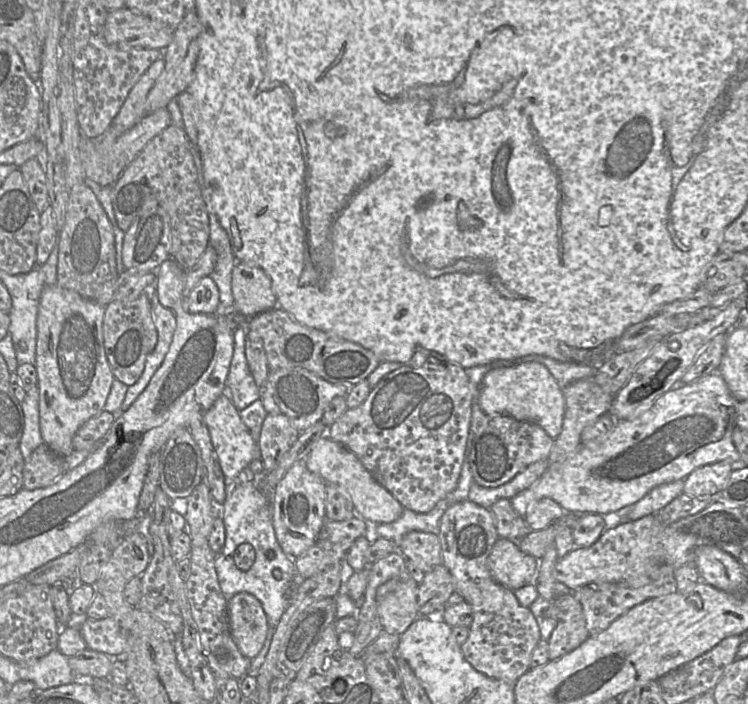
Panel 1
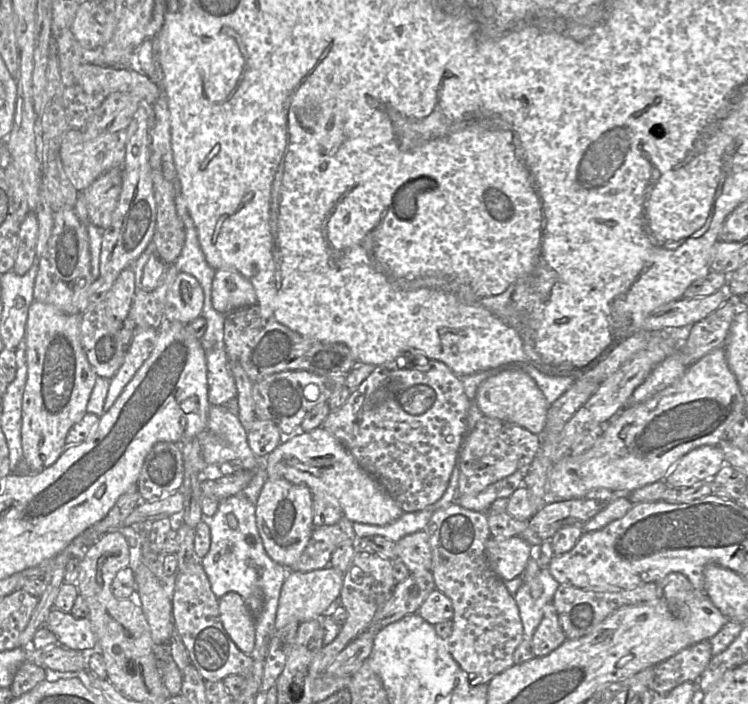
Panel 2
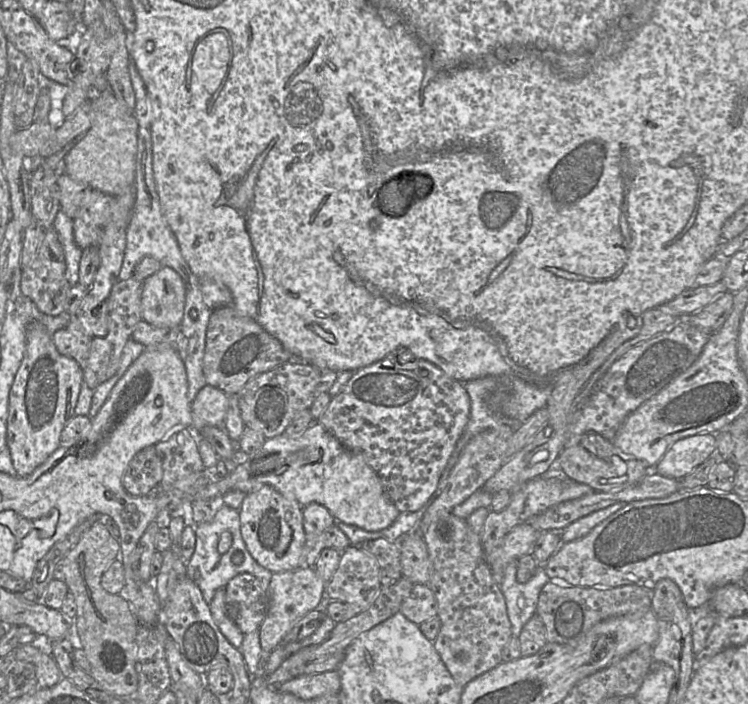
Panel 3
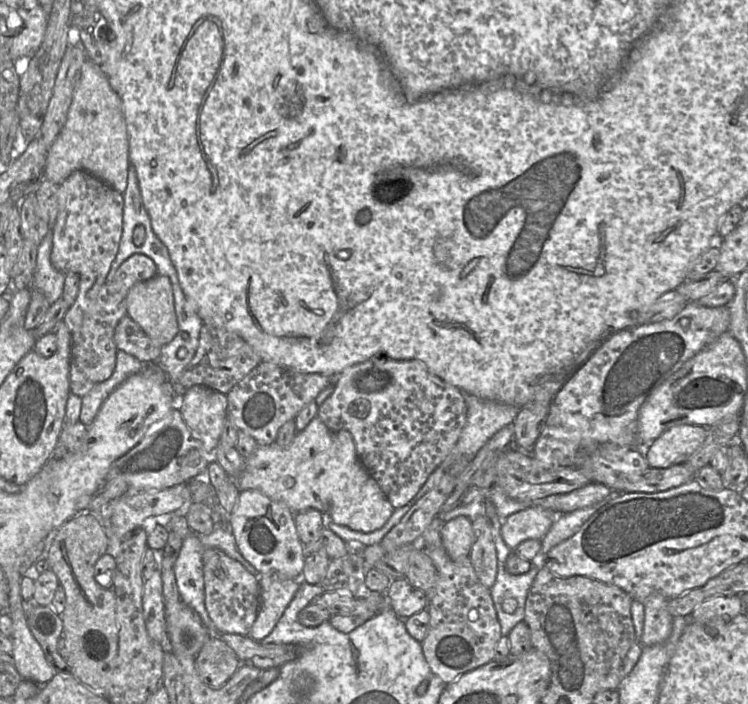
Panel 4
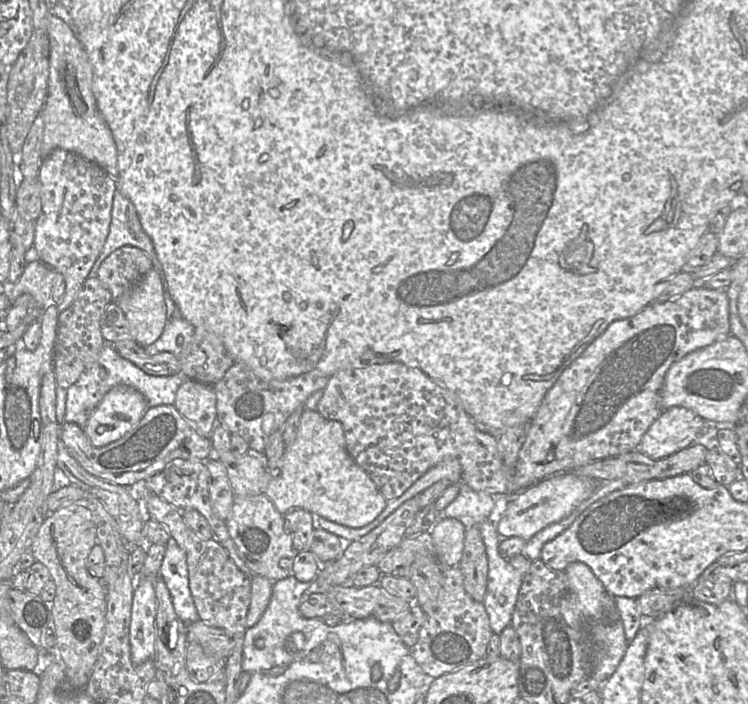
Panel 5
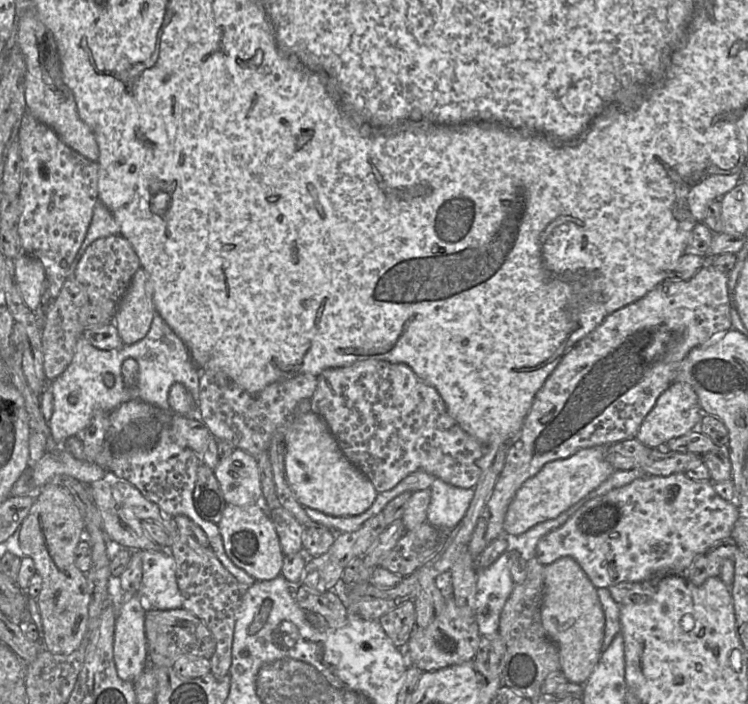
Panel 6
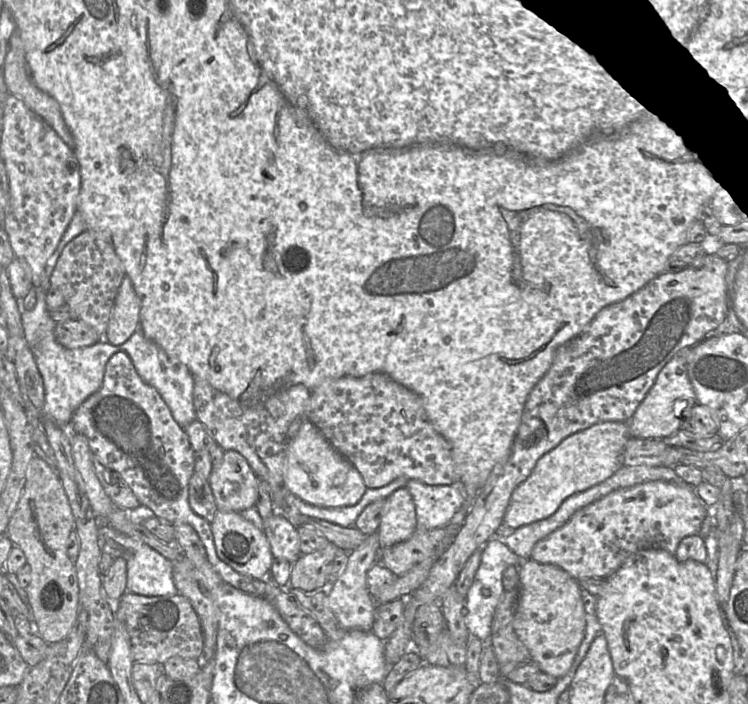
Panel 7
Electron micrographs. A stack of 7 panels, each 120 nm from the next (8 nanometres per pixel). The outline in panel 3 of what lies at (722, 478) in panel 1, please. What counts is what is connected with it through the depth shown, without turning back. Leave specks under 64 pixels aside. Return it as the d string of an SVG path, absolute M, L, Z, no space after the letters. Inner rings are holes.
M698 434L675 442L653 470L663 476L682 480L716 452L715 434Z

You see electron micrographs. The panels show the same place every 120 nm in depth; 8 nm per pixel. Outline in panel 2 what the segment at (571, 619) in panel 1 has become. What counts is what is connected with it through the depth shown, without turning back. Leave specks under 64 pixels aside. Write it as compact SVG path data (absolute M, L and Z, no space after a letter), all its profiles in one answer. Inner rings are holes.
M546 604L543 618L536 628L532 640L532 651L536 657L542 657L558 648L567 638L560 625L557 611L552 604Z

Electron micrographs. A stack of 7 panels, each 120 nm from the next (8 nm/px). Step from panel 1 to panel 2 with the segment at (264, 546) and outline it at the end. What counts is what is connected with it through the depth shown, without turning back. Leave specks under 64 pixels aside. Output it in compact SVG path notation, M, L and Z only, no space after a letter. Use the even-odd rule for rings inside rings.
M242 493L220 500L217 512L211 517L203 516L201 522L210 527L211 545L208 553L201 558L201 563L215 596L221 598L228 592L236 592L243 599L248 599L254 588L260 588L263 592L264 606L261 613L255 618L255 647L251 656L254 661L264 662L268 652L268 645L274 633L281 588L289 570L283 565L274 562L266 553L256 524L255 504L250 502Z

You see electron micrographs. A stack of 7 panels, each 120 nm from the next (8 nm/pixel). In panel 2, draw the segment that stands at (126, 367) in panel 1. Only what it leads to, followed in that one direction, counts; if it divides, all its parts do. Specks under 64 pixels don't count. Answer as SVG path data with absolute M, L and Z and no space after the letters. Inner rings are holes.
M128 267L119 274L105 298L94 309L80 314L81 344L90 365L99 377L112 379L123 364L134 337L134 323L128 318L128 313L137 290L132 267Z

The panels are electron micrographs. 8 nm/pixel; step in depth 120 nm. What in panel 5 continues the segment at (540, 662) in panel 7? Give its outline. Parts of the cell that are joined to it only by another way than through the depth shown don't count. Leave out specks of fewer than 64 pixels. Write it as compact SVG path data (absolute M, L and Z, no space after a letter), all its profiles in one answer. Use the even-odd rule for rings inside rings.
M579 561L572 562L564 572L568 580L568 590L560 603L562 616L570 627L583 636L587 648L587 678L605 682L617 669L628 646L614 597L606 591L586 564Z

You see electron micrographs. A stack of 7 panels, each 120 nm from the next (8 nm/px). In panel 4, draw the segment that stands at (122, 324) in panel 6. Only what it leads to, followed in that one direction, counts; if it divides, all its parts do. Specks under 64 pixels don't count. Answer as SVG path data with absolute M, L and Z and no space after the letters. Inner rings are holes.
M158 272L129 288L127 315L158 345L172 341L178 333L173 289L169 278Z

